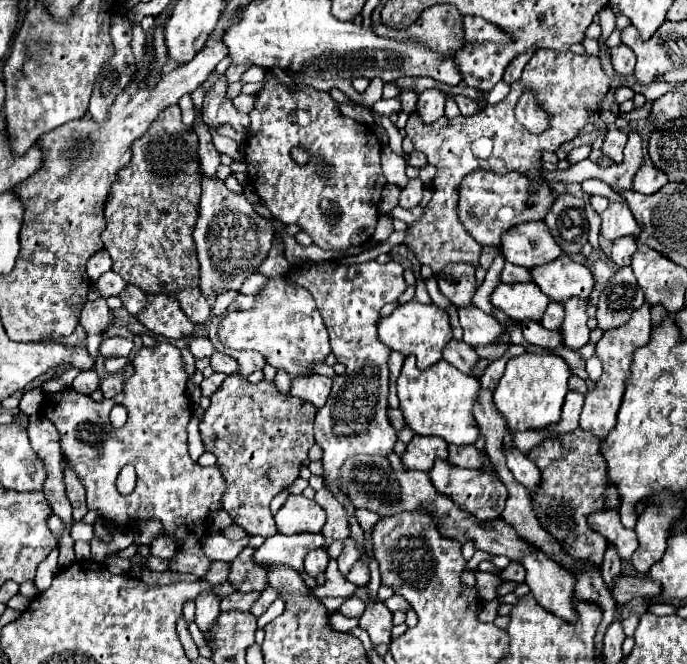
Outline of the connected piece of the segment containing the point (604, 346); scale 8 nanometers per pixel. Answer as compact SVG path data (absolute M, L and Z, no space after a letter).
M643 304L639 310L635 310L629 318L629 322L605 330L603 338L597 342L597 356L603 364L603 374L599 378L599 382L595 384L595 388L585 396L585 406L581 412L581 428L583 430L591 430L595 436L599 436L601 440L609 434L609 430L615 424L617 418L617 408L621 404L621 396L625 392L625 380L629 376L629 366L631 366L631 356L639 346L645 346L649 342L651 336L651 306Z

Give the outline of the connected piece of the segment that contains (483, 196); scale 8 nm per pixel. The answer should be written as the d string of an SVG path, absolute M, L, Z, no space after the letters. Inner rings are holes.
M473 172L463 178L459 186L459 200L457 200L457 214L465 230L481 244L481 246L499 246L501 234L509 228L531 222L531 220L543 220L549 212L549 204L553 204L553 194L545 184L541 188L535 188L533 194L529 194L529 180L517 172L509 174L495 174L495 172ZM533 196L533 206L527 206L525 200Z

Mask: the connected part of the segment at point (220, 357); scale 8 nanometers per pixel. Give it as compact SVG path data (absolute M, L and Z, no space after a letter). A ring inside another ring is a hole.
M213 352L211 356L211 368L215 372L223 372L223 374L235 374L237 372L237 362L231 356L225 356L221 352Z

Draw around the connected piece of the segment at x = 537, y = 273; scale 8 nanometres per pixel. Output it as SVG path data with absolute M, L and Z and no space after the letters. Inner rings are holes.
M565 254L549 264L533 268L531 276L539 284L541 292L553 302L565 302L573 296L589 298L595 284L589 268L585 264L573 262Z

